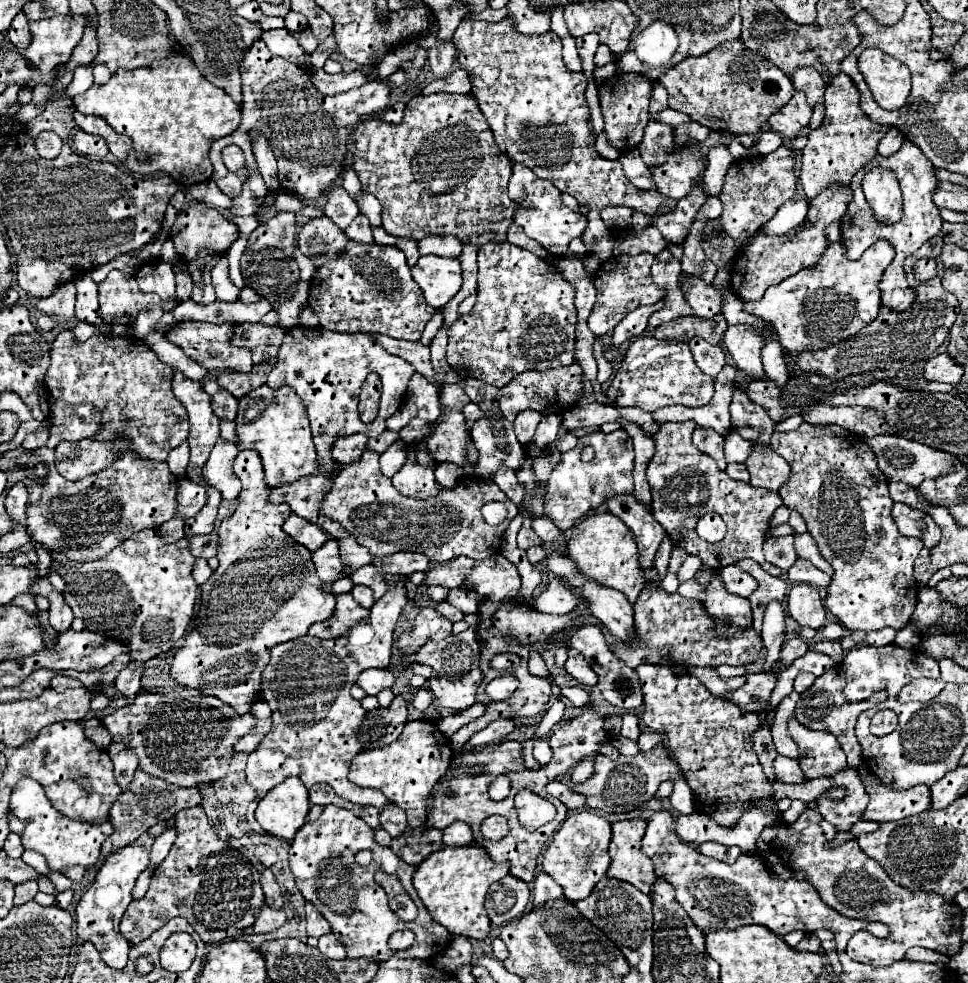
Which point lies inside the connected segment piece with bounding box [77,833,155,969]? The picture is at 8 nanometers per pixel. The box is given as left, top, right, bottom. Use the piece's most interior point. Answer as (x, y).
(99, 912)

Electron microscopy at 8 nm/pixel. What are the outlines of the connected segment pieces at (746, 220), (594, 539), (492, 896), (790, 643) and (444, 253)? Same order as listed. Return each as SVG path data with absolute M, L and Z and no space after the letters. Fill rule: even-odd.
M781 145L769 155L757 155L757 157L745 157L733 161L725 175L724 185L719 195L723 203L723 215L719 217L721 229L731 239L747 239L755 235L775 213L777 209L791 201L795 197L795 155L793 149Z
M593 513L589 519L583 519L581 525L577 525L571 533L571 539L567 543L567 555L579 563L579 569L603 583L605 587L621 591L629 603L635 603L643 589L643 573L639 567L639 553L637 543L633 539L633 533L621 519L613 517L611 513Z
M505 875L489 887L485 899L485 911L493 927L503 927L509 921L517 919L529 903L529 887L513 875Z
M789 637L787 639L787 643L783 645L783 649L781 649L781 657L779 657L779 665L775 667L775 675L779 673L779 669L781 667L785 667L785 665L789 665L789 663L793 663L797 657L803 657L805 653L807 653L807 643L801 639L801 637Z
M453 235L447 237L425 237L419 243L419 253L421 255L439 255L439 257L453 257L457 259L461 255L461 243L453 239Z

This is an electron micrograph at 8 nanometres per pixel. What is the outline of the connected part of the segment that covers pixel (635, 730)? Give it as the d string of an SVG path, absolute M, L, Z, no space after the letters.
M623 715L623 727L621 727L621 735L635 741L639 737L639 719L635 715Z

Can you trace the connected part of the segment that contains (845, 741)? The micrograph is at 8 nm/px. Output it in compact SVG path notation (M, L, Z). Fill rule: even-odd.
M833 667L829 673L821 675L815 679L815 683L801 695L801 703L797 703L797 711L795 711L795 717L797 721L807 727L807 729L813 729L813 731L829 731L833 733L837 739L839 739L839 745L841 749L845 751L847 755L847 763L849 767L857 769L861 763L863 763L863 757L861 757L861 745L855 737L855 723L857 723L857 717L859 713L863 713L865 709L871 709L879 705L881 701L887 699L887 693L885 691L879 691L874 693L870 698L857 702L849 703L843 695L843 689L845 689L845 675L843 675L843 669L841 667Z

